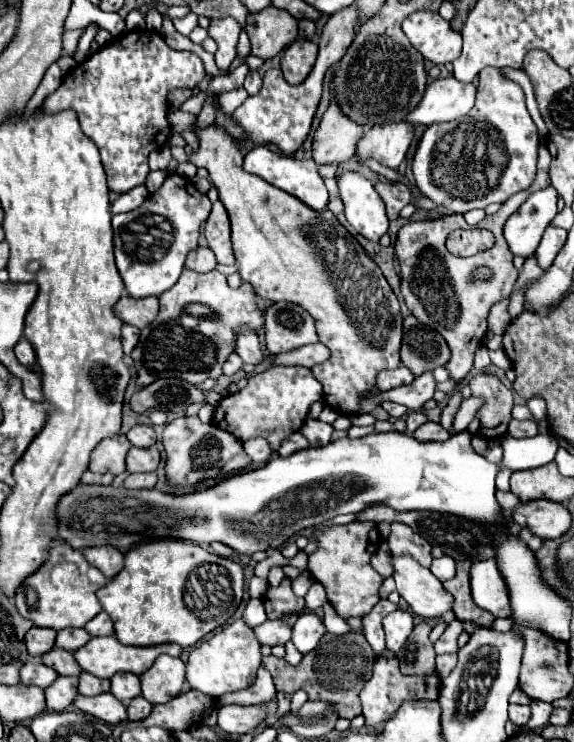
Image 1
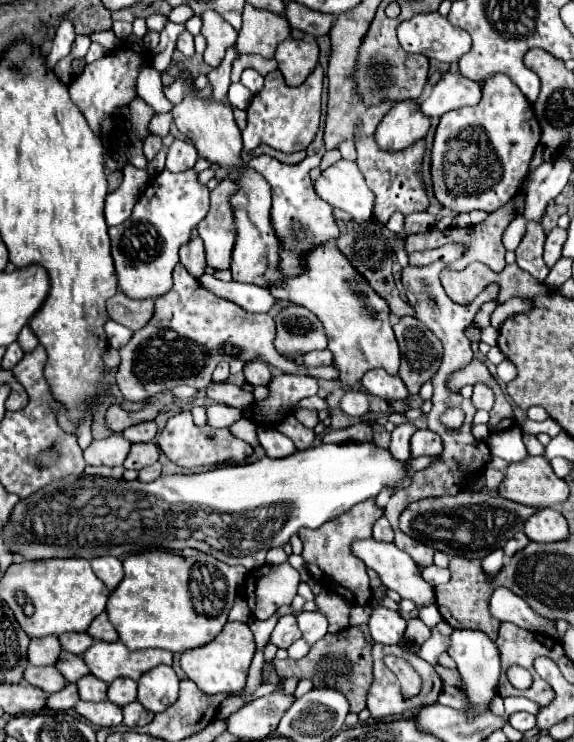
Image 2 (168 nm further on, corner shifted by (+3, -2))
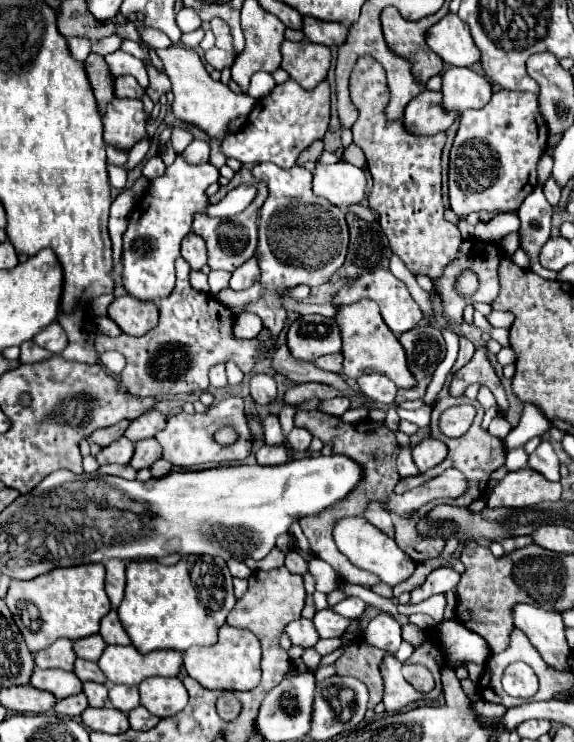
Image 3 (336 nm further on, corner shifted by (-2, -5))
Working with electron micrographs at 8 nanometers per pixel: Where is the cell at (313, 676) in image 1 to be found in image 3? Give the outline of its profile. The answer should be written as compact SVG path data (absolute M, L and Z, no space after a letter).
M357 638L345 646L345 652L335 662L339 676L353 676L361 680L369 690L369 710L373 710L383 698L383 680L379 666L385 652L367 644L365 638Z

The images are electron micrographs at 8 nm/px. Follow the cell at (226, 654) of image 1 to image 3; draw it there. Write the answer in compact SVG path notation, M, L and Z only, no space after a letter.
M221 626L219 642L211 648L189 648L185 652L183 664L187 674L209 690L251 690L261 678L261 644L251 630Z

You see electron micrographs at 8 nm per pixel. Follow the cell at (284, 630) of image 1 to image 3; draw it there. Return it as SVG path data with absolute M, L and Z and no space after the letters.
M299 618L299 620L289 622L285 628L285 634L291 638L293 646L303 646L303 648L315 646L319 640L317 630L313 630L313 622L307 618Z

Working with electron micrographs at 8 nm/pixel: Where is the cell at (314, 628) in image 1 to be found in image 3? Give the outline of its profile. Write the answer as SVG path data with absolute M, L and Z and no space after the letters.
M325 608L325 610L315 612L313 624L315 624L315 630L317 630L319 638L339 638L339 636L343 636L349 620L339 616L331 608Z

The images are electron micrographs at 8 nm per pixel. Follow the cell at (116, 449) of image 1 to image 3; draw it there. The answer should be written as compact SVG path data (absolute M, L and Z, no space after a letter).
M125 436L115 440L113 444L101 448L101 452L95 456L99 466L101 464L129 464L133 458L133 442L129 442Z

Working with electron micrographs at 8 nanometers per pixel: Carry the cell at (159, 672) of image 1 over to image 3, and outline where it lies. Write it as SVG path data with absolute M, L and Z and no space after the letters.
M155 676L139 684L141 704L151 710L151 714L165 718L181 712L187 706L187 690L179 678Z

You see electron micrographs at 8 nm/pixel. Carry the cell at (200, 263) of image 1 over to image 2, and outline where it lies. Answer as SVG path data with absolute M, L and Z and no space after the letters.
M200 237L190 239L184 247L180 247L180 263L196 277L200 279L206 269L206 259L204 259L204 245Z

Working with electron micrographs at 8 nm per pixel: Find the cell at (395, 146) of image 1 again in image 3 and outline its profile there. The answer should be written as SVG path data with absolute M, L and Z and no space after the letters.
M423 90L405 108L403 126L409 134L433 136L447 130L455 118L457 114L445 114L445 110L441 110L441 92Z

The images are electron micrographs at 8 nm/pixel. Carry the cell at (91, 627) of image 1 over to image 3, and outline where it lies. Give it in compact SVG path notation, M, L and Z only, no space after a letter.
M111 610L111 612L101 620L99 634L103 636L103 640L105 640L107 644L123 644L123 646L127 646L127 644L131 642L129 636L127 636L127 632L123 630L123 626L121 626L115 610Z

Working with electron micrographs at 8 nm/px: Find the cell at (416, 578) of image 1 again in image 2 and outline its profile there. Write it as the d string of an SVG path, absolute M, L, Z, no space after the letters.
M358 539L352 543L352 553L356 553L356 557L360 561L364 561L364 565L368 569L374 569L380 575L380 581L400 593L402 599L412 599L416 605L424 605L424 603L432 603L434 601L434 589L422 579L416 563L412 561L410 555L406 555L402 549L398 549L394 543L384 543L384 541L376 541L376 539Z

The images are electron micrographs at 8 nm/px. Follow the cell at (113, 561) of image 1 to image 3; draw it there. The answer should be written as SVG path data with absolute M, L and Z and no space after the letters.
M109 560L105 562L105 570L107 570L107 578L105 578L105 590L107 596L111 598L111 606L119 608L121 600L123 600L123 590L125 590L125 564L121 560Z

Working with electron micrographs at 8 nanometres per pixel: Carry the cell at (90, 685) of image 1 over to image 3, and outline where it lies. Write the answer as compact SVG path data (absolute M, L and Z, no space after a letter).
M85 682L83 692L89 698L89 706L103 708L107 704L107 684L97 684L97 682Z

